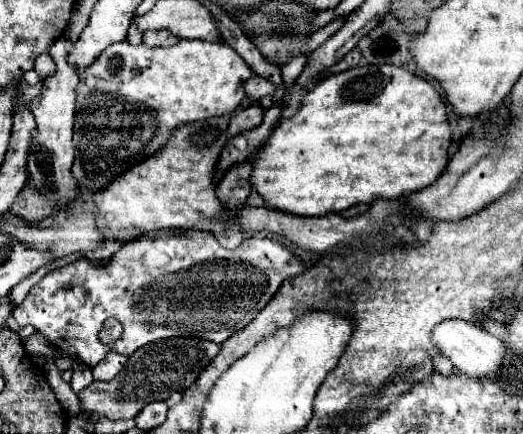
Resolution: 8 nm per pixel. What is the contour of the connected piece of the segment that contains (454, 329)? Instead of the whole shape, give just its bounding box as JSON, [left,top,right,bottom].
[433,319,507,379]

